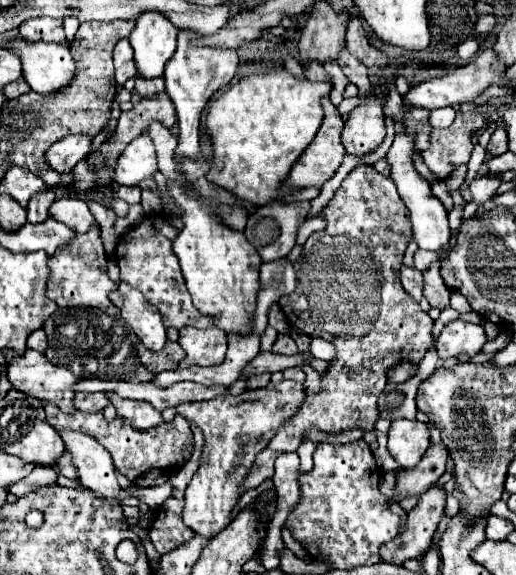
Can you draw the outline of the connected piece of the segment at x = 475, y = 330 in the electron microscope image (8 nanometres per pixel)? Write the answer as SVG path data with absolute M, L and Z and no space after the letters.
M455 319L443 327L435 347L437 347L437 353L441 359L457 357L461 353L475 357L483 349L485 341L487 341L487 337L485 337L485 331L481 325L467 323L463 319Z

